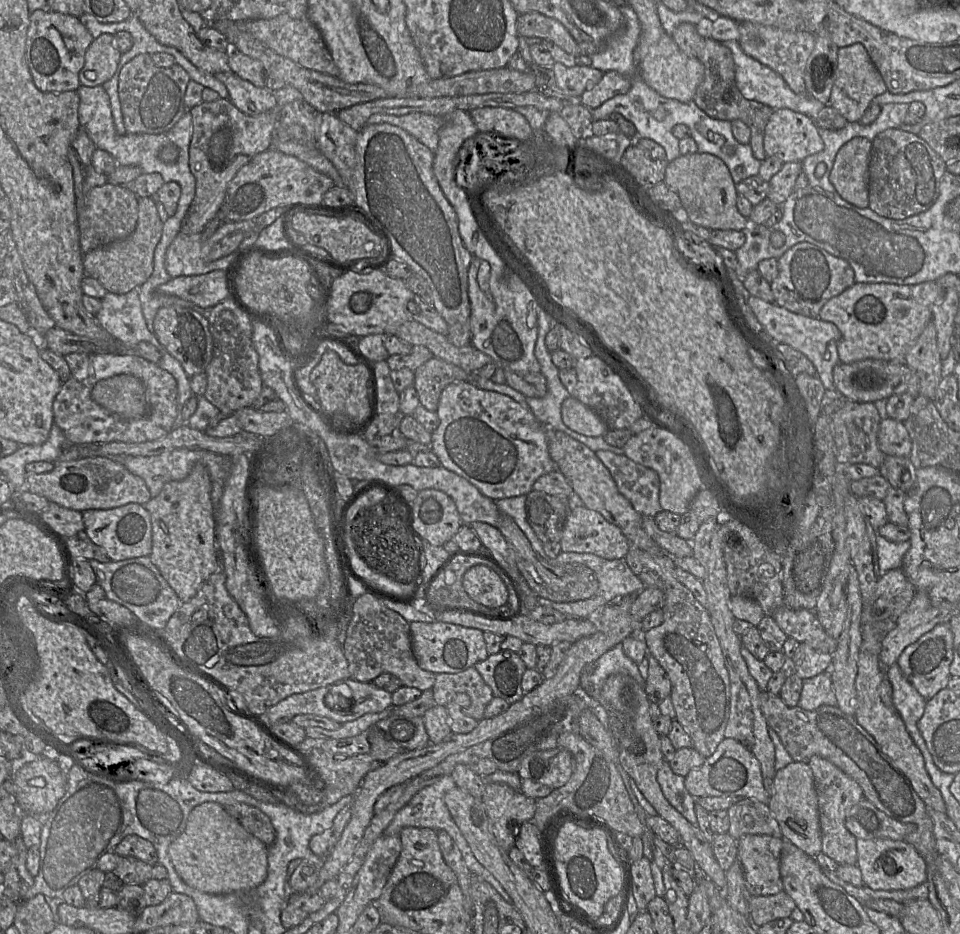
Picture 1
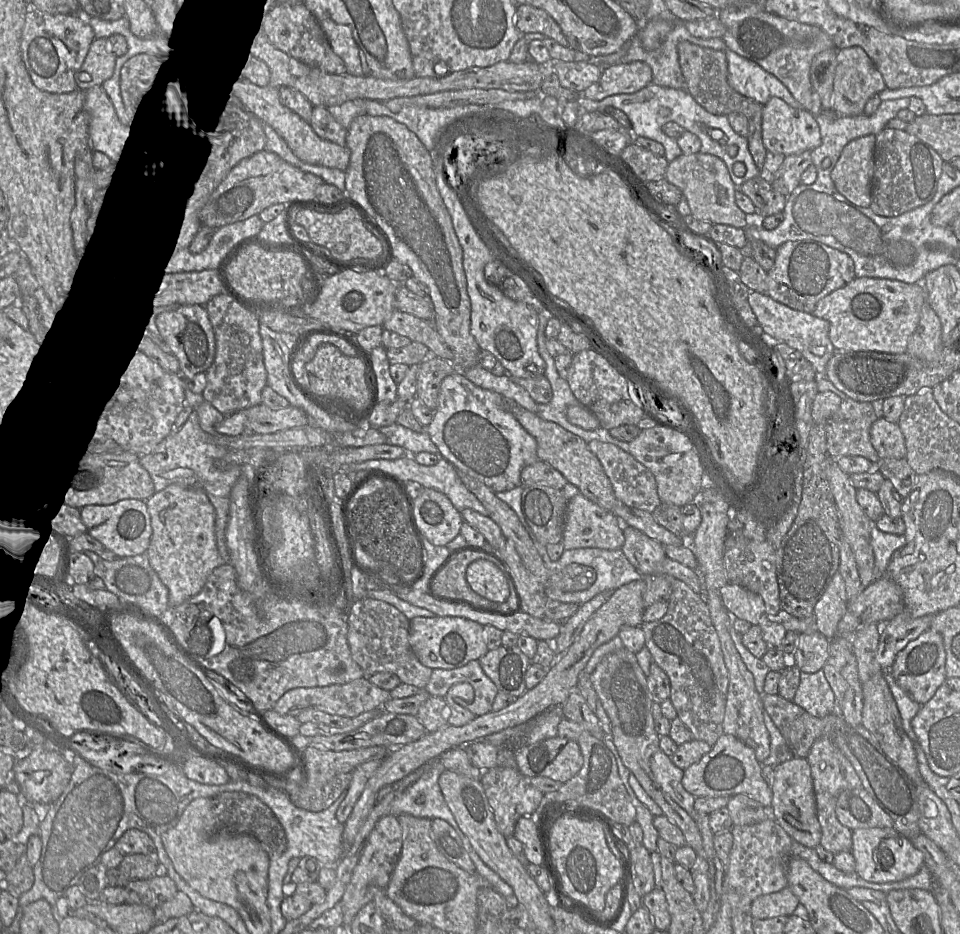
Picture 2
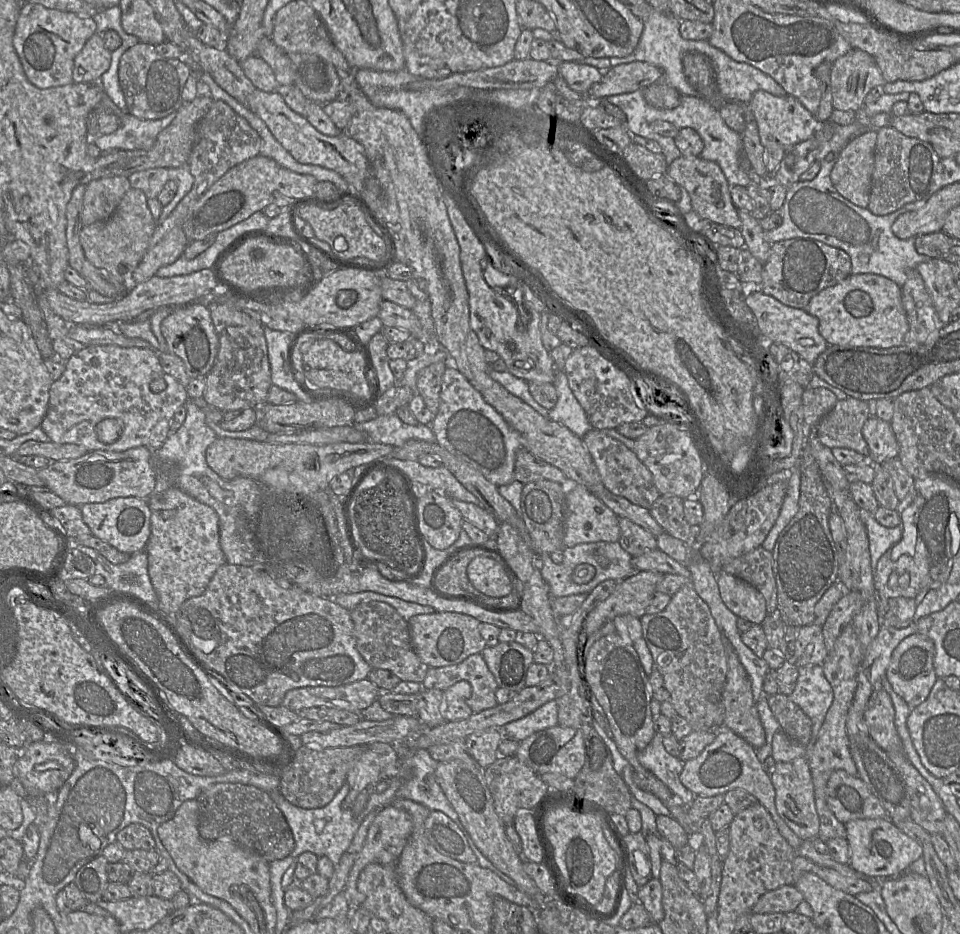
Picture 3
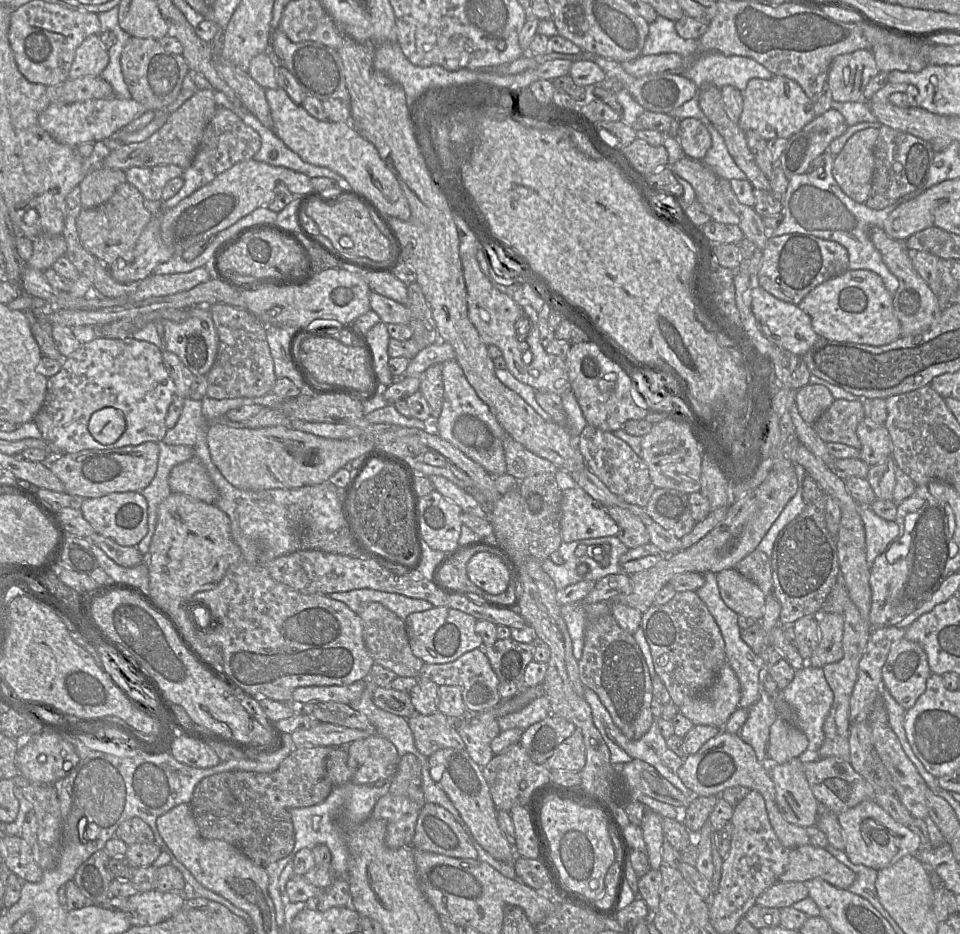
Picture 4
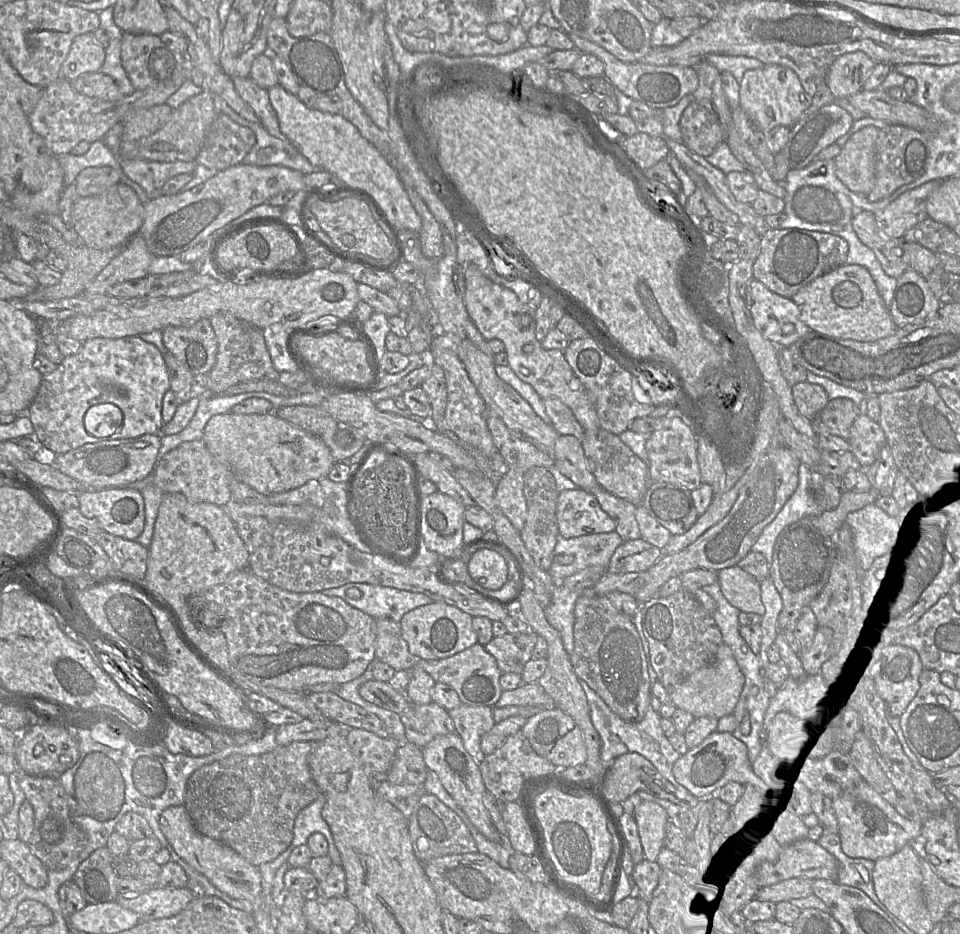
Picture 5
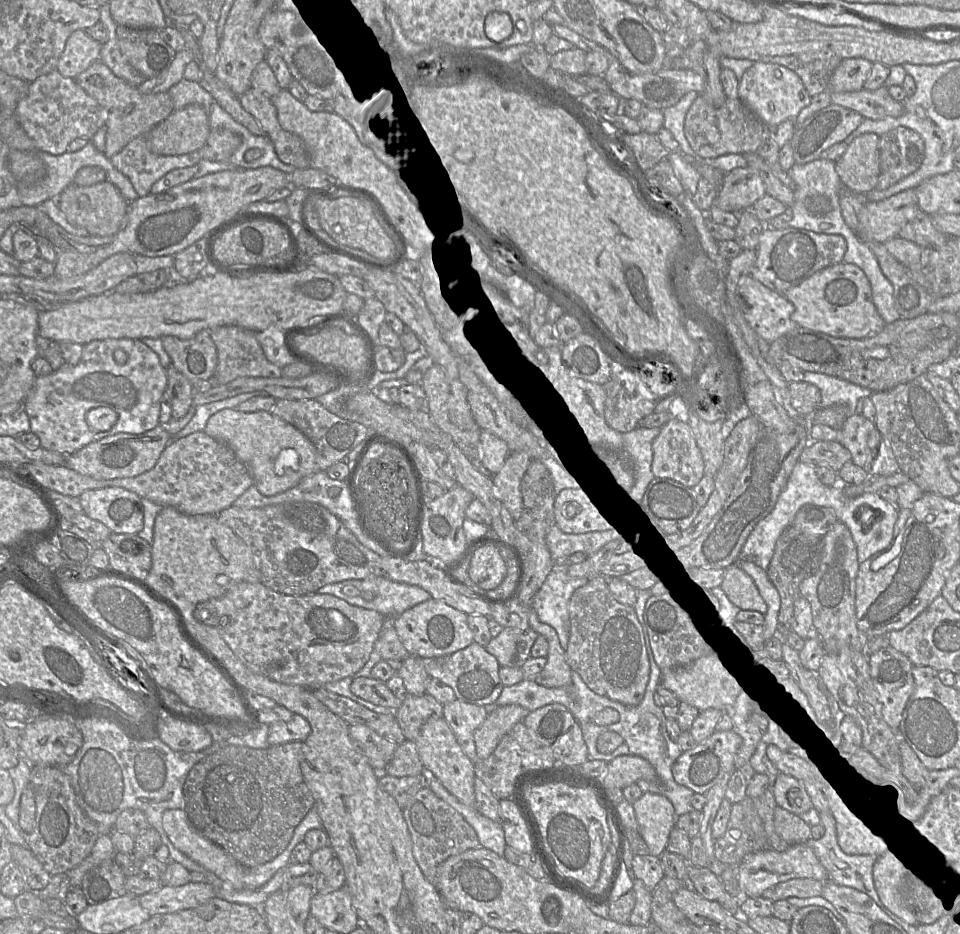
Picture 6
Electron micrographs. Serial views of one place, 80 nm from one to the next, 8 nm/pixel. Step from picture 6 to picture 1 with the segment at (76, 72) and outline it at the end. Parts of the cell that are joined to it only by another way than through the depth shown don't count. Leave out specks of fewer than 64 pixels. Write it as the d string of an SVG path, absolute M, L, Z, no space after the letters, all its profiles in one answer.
M102 34L94 38L85 53L85 64L79 72L82 86L101 86L115 74L121 53L114 46L113 35Z

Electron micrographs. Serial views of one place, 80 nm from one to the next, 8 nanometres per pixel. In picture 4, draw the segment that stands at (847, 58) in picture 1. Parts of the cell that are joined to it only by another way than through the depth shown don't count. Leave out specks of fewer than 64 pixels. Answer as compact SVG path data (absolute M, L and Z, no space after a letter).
M859 49L836 56L828 69L828 83L835 102L859 102L869 81L880 70L872 52Z

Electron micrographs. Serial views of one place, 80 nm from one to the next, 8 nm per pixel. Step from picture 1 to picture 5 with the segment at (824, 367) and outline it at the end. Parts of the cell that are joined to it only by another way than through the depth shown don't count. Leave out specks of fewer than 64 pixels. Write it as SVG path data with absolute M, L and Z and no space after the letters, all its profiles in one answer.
M756 279L749 283L751 305L749 311L756 329L761 335L777 347L789 347L808 331L812 331L800 320L800 310L790 298L780 296L770 291Z

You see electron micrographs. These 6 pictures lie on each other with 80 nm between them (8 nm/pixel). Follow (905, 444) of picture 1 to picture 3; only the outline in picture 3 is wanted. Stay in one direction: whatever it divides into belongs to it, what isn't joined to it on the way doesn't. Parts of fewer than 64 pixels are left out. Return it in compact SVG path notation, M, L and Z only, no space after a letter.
M870 416L862 427L862 435L869 447L869 462L873 465L895 459L899 444L888 422Z

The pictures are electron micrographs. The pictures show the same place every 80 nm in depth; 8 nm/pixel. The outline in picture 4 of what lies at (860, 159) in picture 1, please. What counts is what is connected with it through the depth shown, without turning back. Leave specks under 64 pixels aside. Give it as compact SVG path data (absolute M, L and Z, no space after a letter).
M877 128L853 134L834 157L832 174L841 190L855 202L865 204L872 187L874 146Z

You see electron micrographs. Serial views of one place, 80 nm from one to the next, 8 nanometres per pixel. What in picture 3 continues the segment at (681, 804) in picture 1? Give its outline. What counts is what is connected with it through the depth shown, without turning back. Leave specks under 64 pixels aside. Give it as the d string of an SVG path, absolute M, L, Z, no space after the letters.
M655 733L650 744L638 754L638 761L668 787L676 801L688 807L696 795L680 781L684 762L670 755L665 750L662 740L663 736Z

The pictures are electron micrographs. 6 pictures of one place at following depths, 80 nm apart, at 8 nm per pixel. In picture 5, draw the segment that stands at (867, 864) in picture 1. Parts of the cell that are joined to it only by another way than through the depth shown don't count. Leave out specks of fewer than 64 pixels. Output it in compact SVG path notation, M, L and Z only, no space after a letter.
M859 781L832 800L838 822L838 836L843 852L850 858L872 861L891 856L914 840L922 824L901 816L894 806L885 801L868 783Z

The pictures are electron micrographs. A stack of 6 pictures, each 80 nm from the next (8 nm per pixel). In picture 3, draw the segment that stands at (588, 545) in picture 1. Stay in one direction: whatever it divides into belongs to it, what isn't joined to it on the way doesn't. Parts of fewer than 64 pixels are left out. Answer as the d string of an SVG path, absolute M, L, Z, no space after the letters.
M578 484L565 495L564 547L583 543L618 542L620 535L619 517L585 486Z

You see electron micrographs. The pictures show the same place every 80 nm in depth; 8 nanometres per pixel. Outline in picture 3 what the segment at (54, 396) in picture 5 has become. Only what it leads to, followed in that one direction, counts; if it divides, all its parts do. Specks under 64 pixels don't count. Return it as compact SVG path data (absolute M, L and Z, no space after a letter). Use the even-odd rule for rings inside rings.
M85 346L65 366L63 375L51 385L48 409L40 425L53 443L77 444L88 451L118 452L139 446L158 450L169 436L175 412L189 399L186 388L163 371L152 349ZM157 378L164 379L166 388L153 393L150 384ZM106 418L117 419L122 424L121 436L111 444L101 442L95 431L96 425Z

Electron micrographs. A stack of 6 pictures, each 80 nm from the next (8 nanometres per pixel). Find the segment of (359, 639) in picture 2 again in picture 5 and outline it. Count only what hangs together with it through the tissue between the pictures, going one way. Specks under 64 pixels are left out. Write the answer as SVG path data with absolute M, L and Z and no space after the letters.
M387 618L376 619L375 657L395 671L410 671L419 660L409 652L399 622Z

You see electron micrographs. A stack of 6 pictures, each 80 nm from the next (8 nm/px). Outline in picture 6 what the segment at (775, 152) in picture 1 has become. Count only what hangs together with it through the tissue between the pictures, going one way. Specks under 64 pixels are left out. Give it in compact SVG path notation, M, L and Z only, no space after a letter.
M754 62L739 81L739 99L767 127L795 119L811 102L801 78L791 69L771 62Z

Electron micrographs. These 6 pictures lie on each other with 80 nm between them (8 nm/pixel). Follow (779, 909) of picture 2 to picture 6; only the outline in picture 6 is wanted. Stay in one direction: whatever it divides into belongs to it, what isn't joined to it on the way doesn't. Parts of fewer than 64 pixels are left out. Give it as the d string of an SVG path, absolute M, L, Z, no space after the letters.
M793 878L766 889L761 896L772 902L786 900L789 897L809 898L821 896L823 883L812 878Z

